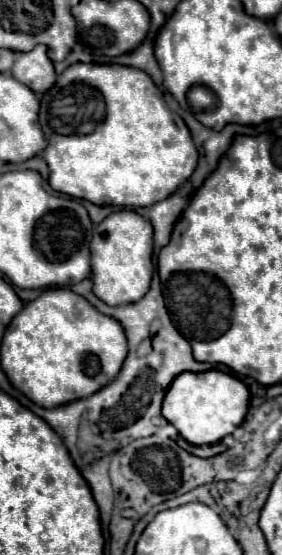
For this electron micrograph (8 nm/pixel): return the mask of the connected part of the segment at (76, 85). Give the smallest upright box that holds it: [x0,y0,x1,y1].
[41,63,199,207]

